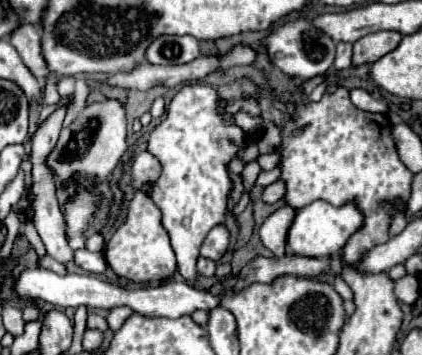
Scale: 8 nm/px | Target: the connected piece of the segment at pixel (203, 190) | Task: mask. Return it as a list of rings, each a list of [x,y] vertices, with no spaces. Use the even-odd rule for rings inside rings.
[[[185,85],[175,93],[167,105],[163,121],[149,135],[147,149],[163,167],[161,177],[153,185],[151,199],[163,213],[163,227],[167,229],[171,247],[177,255],[177,271],[189,283],[197,277],[195,263],[203,239],[215,225],[225,223],[227,201],[233,191],[229,163],[249,141],[249,133],[231,119],[239,111],[245,111],[251,117],[261,117],[261,107],[253,97],[233,99],[221,107],[219,93],[211,89],[211,85]]]

